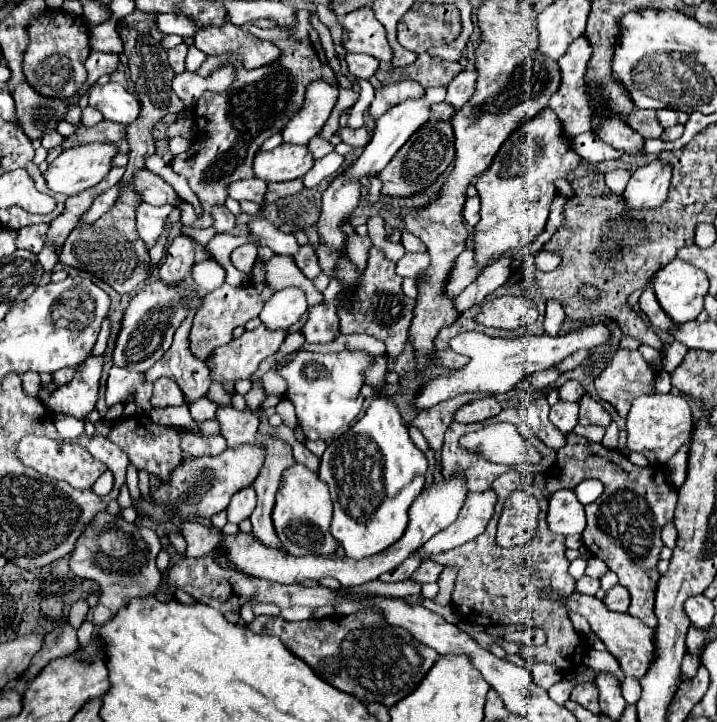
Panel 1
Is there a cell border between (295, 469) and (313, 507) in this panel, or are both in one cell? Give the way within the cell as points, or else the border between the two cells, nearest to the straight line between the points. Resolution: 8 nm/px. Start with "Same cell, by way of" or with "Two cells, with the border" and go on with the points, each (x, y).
Same cell, by way of (305, 502)

